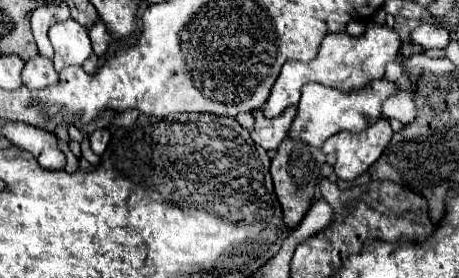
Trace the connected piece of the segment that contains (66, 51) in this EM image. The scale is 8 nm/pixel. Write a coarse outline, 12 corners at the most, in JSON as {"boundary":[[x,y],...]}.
{"boundary":[[72,19],[48,37],[54,69],[82,65],[92,55],[88,31]]}

